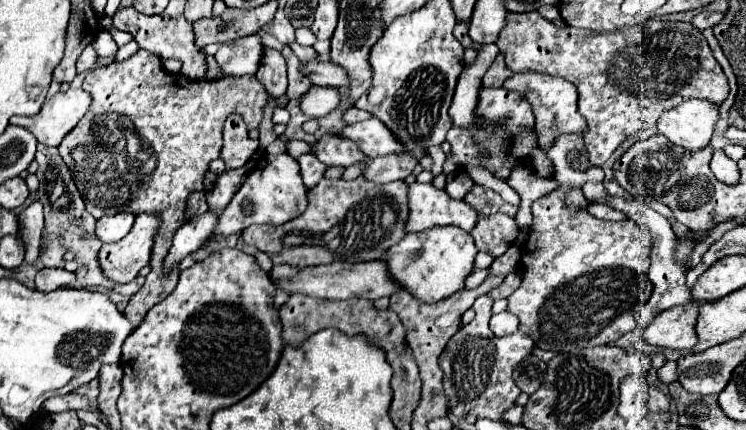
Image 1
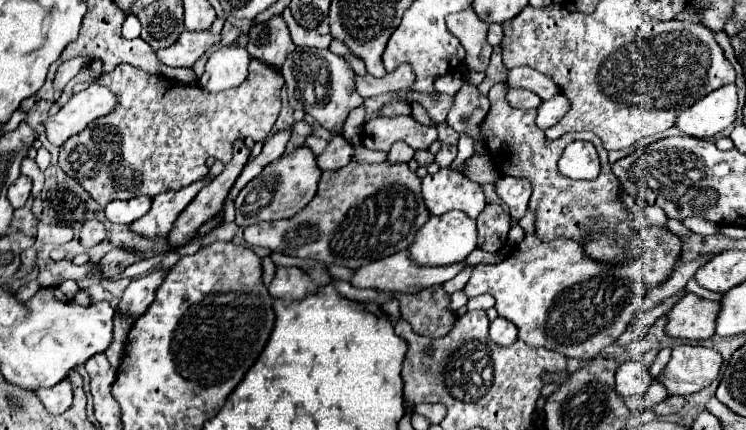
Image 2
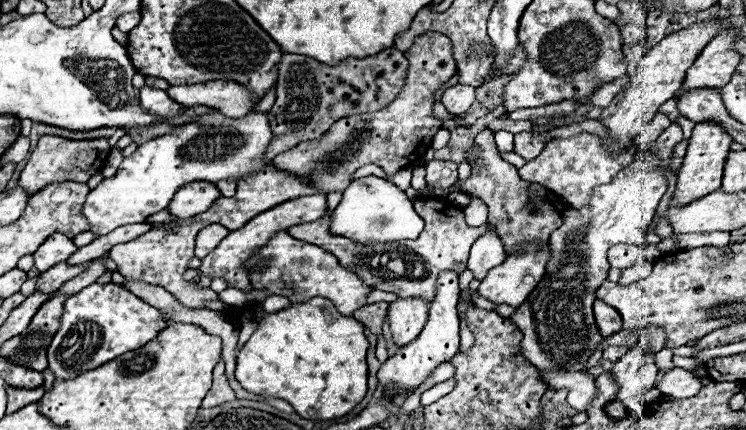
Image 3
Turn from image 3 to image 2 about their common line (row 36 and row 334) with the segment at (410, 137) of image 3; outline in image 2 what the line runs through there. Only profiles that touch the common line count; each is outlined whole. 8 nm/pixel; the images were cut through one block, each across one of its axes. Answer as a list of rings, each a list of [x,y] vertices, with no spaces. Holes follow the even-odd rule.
[[[432,286],[416,294],[396,294],[396,300],[400,302],[402,320],[426,338],[446,336],[458,318],[458,314],[450,310],[450,294],[446,294],[442,286]]]

